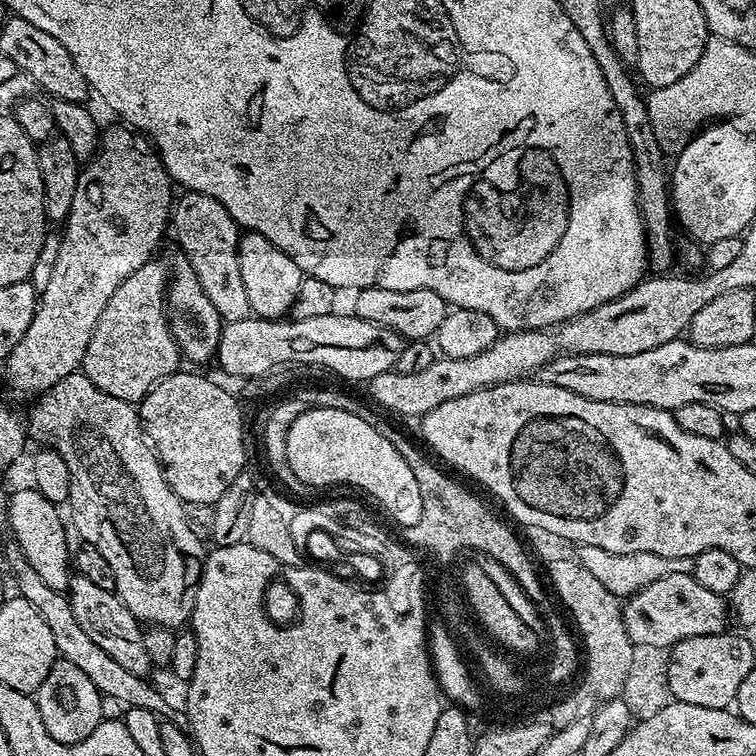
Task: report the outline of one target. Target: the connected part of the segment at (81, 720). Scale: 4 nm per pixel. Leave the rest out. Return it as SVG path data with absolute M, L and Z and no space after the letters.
M57 659L56 664L46 674L46 682L34 694L38 714L46 726L46 730L54 739L63 744L77 744L82 742L93 730L100 725L102 706L100 705L101 694L69 660Z

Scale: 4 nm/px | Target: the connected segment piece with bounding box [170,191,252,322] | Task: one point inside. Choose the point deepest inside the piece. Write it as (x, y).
(207, 235)

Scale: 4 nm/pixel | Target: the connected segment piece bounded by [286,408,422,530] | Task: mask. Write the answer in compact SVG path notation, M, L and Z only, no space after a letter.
M311 408L306 414L298 414L286 434L288 465L303 484L313 489L327 484L361 488L384 507L385 514L394 523L407 530L422 518L422 490L418 490L418 478L414 478L414 470L410 470L406 458L374 430L372 420L364 418L359 412L333 408Z

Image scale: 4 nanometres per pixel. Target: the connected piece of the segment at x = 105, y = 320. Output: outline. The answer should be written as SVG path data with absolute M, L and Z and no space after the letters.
M156 262L142 266L142 270L134 270L118 290L114 290L114 298L106 302L106 310L98 318L98 326L94 326L94 334L90 334L90 342L86 346L86 354L82 371L84 375L98 386L110 398L124 400L127 404L135 405L143 400L144 395L162 378L181 367L182 357L180 348L172 339L172 331L168 328L168 313L166 311L166 276L160 273Z

